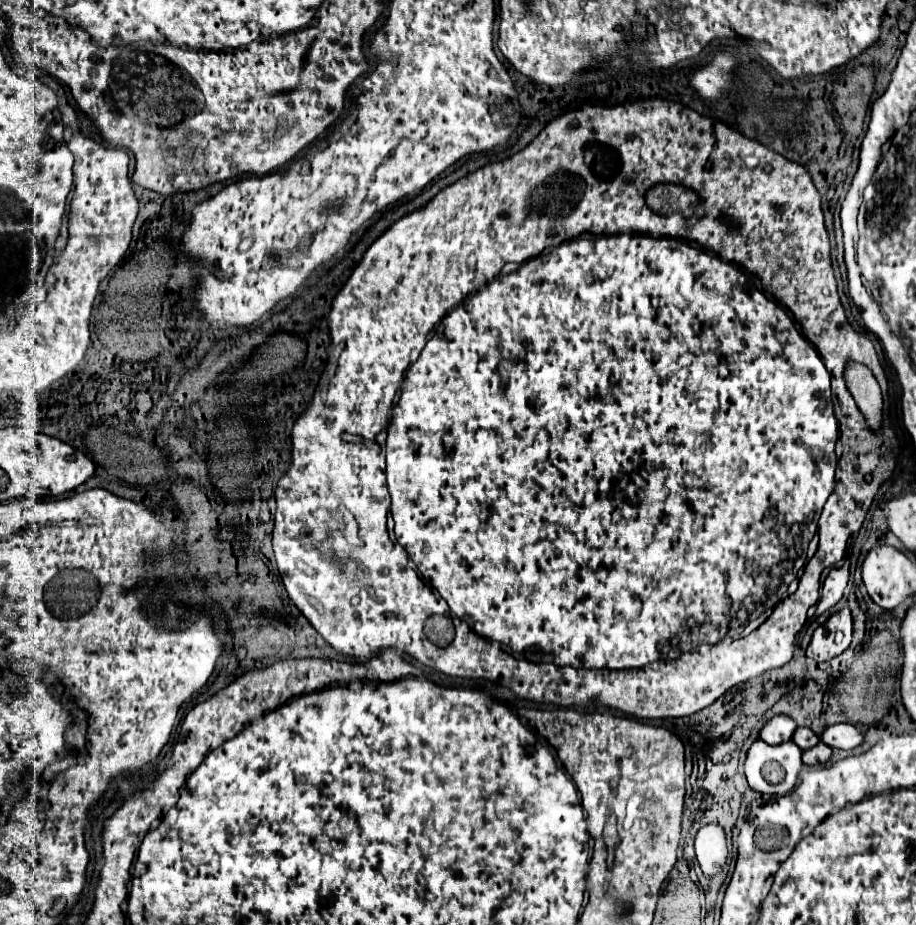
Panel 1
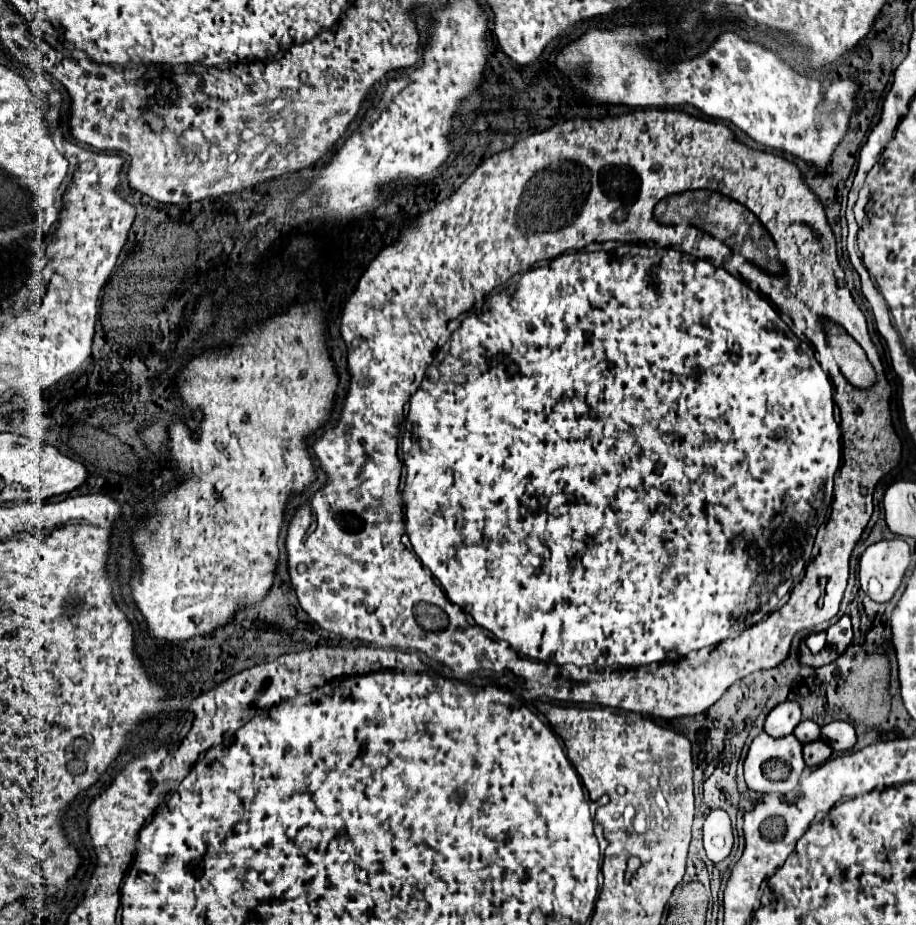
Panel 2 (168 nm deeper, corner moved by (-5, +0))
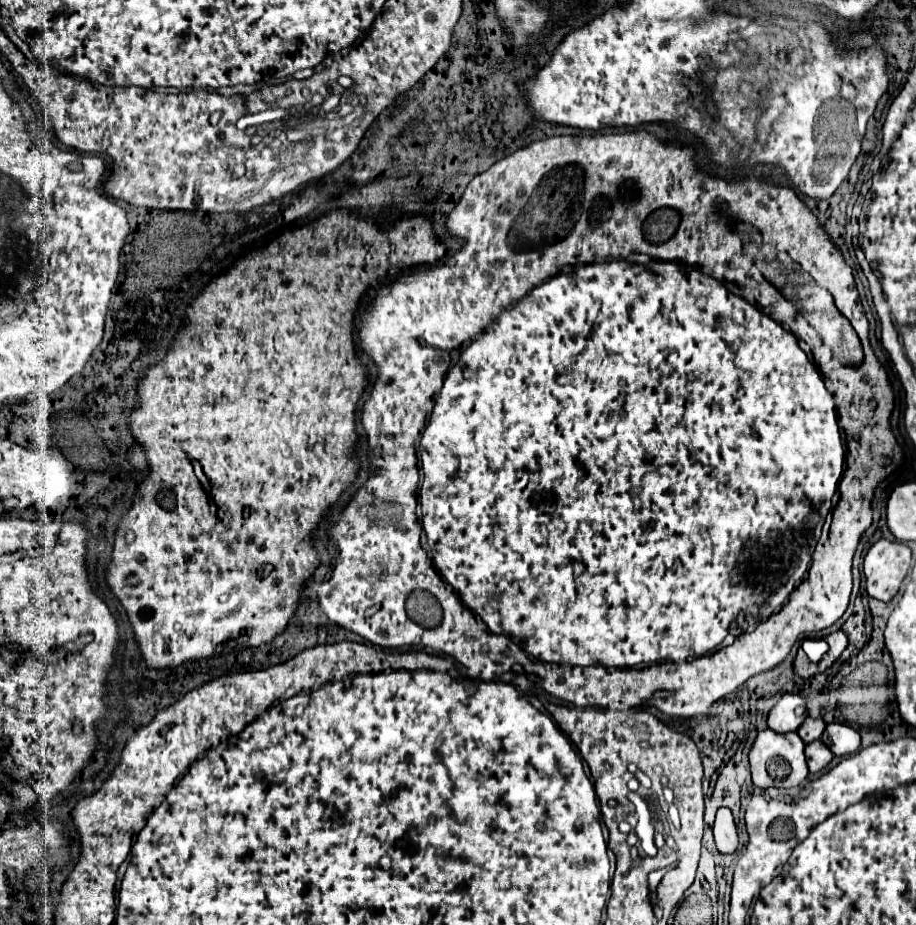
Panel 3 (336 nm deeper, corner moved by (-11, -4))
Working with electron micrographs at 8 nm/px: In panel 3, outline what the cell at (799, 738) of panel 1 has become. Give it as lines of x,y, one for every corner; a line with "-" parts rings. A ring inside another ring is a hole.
807,717
803,721
803,725
797,729
803,743
813,743
813,741
821,739
823,731
825,731
825,721
823,719
813,719
813,717

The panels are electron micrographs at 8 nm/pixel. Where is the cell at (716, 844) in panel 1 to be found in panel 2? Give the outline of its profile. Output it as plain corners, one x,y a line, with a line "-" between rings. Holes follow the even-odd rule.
715,809
707,815
703,825
703,843
707,857
713,863
723,861
733,847
733,827
729,821
729,815
723,809

